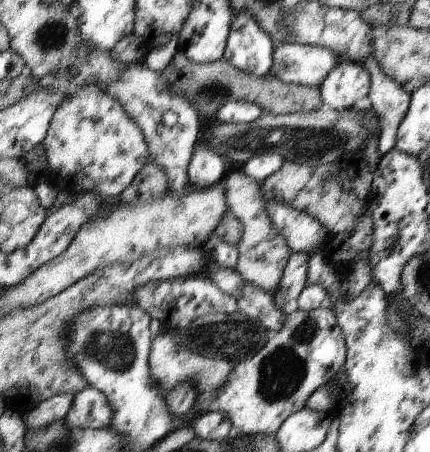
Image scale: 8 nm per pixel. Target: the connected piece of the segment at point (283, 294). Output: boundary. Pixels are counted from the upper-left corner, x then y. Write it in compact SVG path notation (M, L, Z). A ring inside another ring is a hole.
M305 252L293 253L289 258L279 285L279 292L275 292L272 296L277 308L283 308L293 298L298 299L299 294L306 289L310 258L311 254Z

